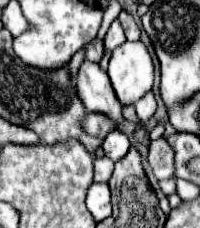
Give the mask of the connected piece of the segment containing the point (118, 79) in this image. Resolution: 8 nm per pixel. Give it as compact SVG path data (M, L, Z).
M142 40L124 42L110 56L108 76L122 104L134 104L152 90L154 64Z

